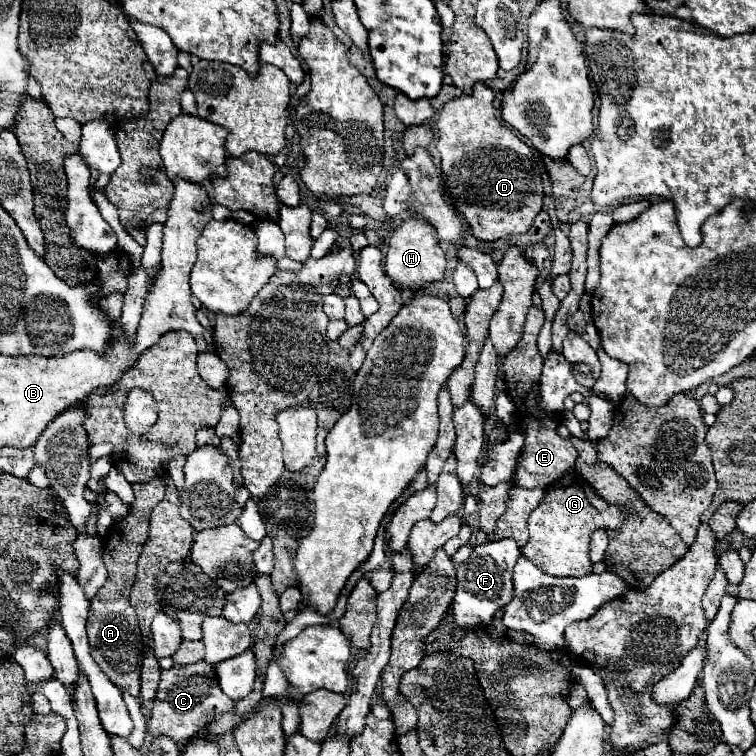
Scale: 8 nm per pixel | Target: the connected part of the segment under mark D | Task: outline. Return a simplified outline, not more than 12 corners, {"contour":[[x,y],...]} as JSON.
{"contour":[[494,91],[438,115],[444,189],[478,241],[526,233],[542,155]]}

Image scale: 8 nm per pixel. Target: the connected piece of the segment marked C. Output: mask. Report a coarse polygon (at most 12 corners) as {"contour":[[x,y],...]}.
{"contour":[[206,661],[162,671],[148,731],[180,745],[234,701]]}

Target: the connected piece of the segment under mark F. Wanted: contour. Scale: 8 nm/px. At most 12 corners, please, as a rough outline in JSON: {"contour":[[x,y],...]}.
{"contour":[[514,539],[486,541],[456,565],[452,615],[488,625],[512,599]]}

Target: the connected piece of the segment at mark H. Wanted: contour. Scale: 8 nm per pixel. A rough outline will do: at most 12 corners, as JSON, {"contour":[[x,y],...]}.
{"contour":[[424,219],[390,237],[386,275],[420,291],[442,281],[446,257]]}

